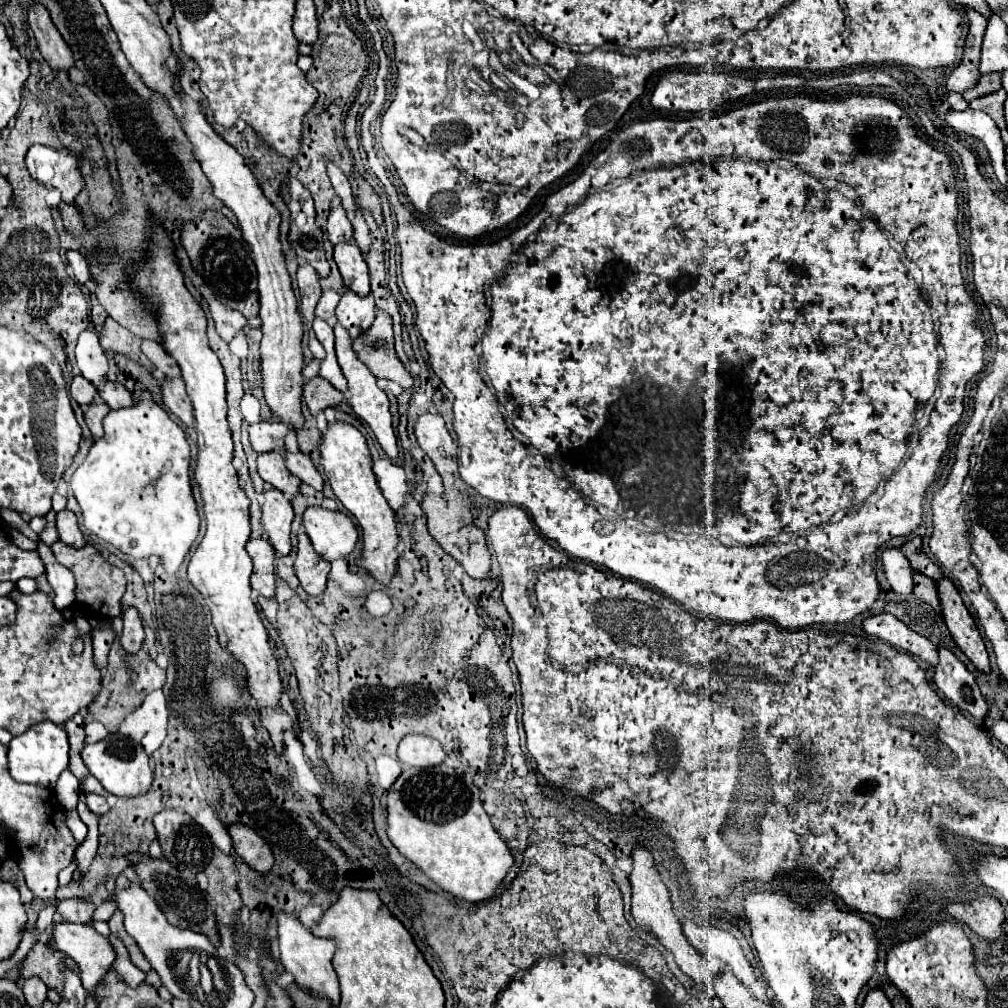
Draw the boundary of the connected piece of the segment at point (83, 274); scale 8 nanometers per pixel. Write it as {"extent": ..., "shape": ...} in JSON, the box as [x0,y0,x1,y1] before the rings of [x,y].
{"extent":[67,250,91,284],"shape":[[[67,250],[67,260],[69,260],[69,266],[71,266],[71,270],[73,270],[73,274],[75,274],[77,282],[85,284],[85,282],[91,278],[85,256],[83,256],[83,254],[79,254],[77,250]]]}

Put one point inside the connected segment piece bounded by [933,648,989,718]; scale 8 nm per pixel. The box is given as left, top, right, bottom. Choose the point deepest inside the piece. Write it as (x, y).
(951, 678)

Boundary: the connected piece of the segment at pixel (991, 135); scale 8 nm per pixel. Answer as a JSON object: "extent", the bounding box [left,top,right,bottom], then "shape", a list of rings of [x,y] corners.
{"extent":[941,110,1005,156],"shape":[[[977,110],[953,112],[953,114],[943,114],[941,120],[945,120],[945,124],[955,128],[957,132],[965,132],[969,136],[979,138],[989,150],[989,156],[1005,156],[1005,144],[999,136],[999,128],[985,112]]]}

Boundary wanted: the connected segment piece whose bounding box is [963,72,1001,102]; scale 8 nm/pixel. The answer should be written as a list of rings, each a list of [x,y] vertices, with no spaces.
[[[997,72],[981,74],[979,76],[979,82],[973,88],[969,88],[969,90],[963,92],[963,98],[967,102],[971,102],[973,98],[979,98],[979,96],[985,96],[985,94],[991,94],[991,92],[997,92],[999,88],[1001,88],[1001,74],[997,74]]]

